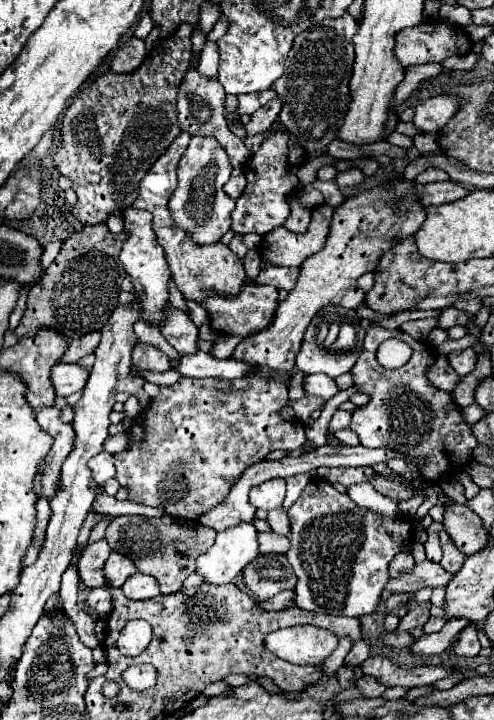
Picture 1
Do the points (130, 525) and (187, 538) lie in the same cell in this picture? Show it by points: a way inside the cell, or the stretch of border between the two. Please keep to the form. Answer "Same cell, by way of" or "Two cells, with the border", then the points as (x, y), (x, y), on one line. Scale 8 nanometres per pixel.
Same cell, by way of (160, 535)

